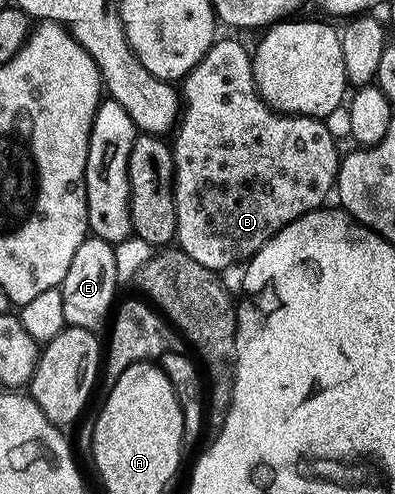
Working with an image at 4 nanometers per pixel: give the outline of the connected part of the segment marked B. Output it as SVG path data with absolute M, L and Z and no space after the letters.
M215 40L209 51L192 67L192 71L187 73L180 82L180 116L178 124L173 130L172 148L174 150L174 202L176 203L176 238L177 248L182 249L200 267L208 267L215 271L230 269L234 264L245 263L254 254L264 247L274 236L288 223L300 219L306 213L313 213L314 210L323 208L327 204L326 196L331 196L338 179L338 167L340 164L340 152L338 153L339 142L329 133L325 120L317 117L296 117L284 113L277 113L271 109L265 101L258 95L258 88L254 82L254 72L250 62L252 53L249 48L245 49L238 41Z

